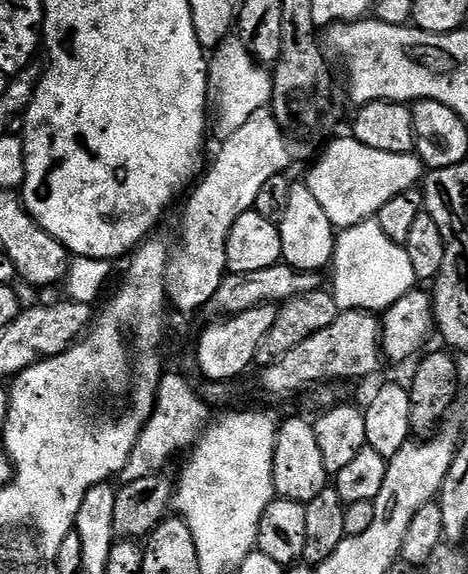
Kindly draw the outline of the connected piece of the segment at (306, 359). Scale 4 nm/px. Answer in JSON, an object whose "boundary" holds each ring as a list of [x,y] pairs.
{"boundary":[[[340,311],[337,321],[329,325],[329,329],[321,329],[321,333],[313,333],[309,341],[301,341],[297,349],[285,353],[279,363],[262,368],[263,387],[271,395],[279,399],[287,399],[290,395],[299,395],[302,391],[318,388],[320,385],[334,384],[334,379],[367,379],[379,367],[379,351],[384,350],[385,340],[381,319],[374,311]]]}

